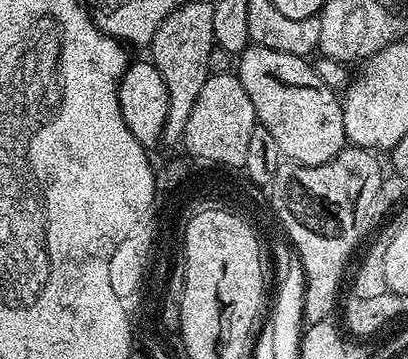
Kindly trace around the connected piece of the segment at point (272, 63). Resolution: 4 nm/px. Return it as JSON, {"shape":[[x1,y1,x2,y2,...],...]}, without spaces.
{"shape":[[250,45,236,60,235,74,251,97,256,122,275,137,282,156,303,165,323,165,347,145,343,109,338,92,321,80,316,66,309,62,299,55,279,53,279,49]]}

